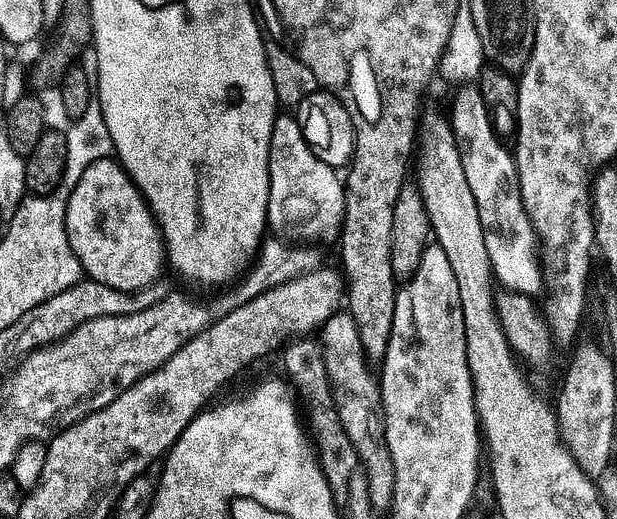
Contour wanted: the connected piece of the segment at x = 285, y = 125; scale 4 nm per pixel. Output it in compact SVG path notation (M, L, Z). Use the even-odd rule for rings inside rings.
M277 116L272 136L272 162L270 163L270 183L273 194L278 198L288 198L288 205L296 205L300 213L308 213L316 221L316 229L332 229L336 221L344 221L348 214L346 185L341 174L314 155L314 151L304 138L304 127L292 117ZM308 193L312 193L312 205L308 205Z

